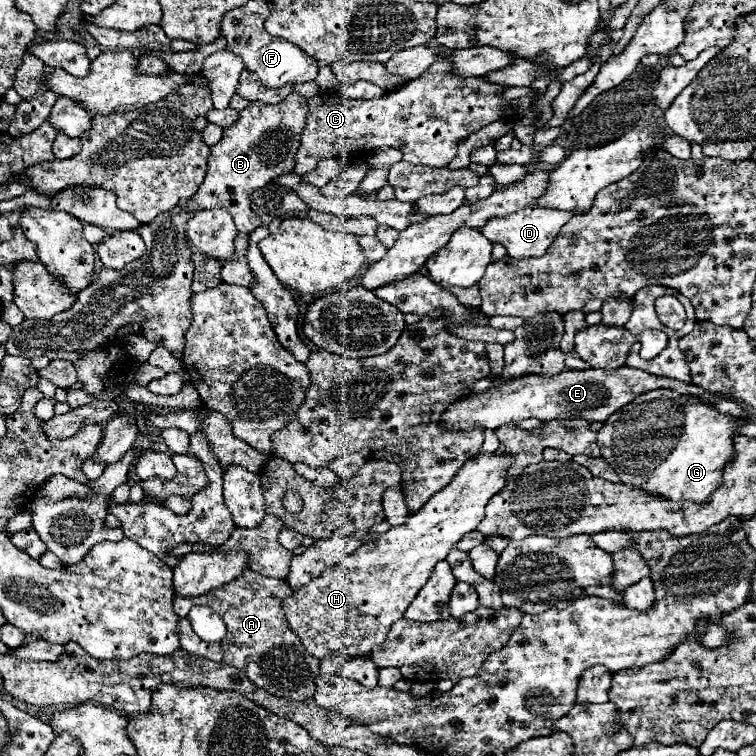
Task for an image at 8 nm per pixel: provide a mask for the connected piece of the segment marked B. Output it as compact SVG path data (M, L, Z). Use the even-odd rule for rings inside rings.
M291 92L279 104L253 102L239 112L239 120L225 128L219 144L211 146L209 170L205 174L199 192L179 204L171 212L197 212L209 208L223 208L231 214L237 230L251 234L261 226L261 216L251 210L251 192L267 186L271 180L293 172L295 154L299 148L299 134L305 126L307 100L297 92Z

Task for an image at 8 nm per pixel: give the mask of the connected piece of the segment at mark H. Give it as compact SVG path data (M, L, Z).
M477 454L467 460L463 468L455 474L451 484L439 490L419 512L411 512L407 522L401 526L389 528L373 542L361 544L351 556L345 556L339 564L325 568L315 580L305 584L303 588L295 588L291 598L283 600L285 618L289 628L299 636L305 650L323 660L323 656L331 656L331 652L347 652L351 656L367 656L371 648L383 644L391 624L405 616L407 606L413 602L421 586L427 582L431 570L437 562L445 560L449 550L485 516L485 506L493 494L497 494L505 486L505 472L511 466L511 458L497 454Z

